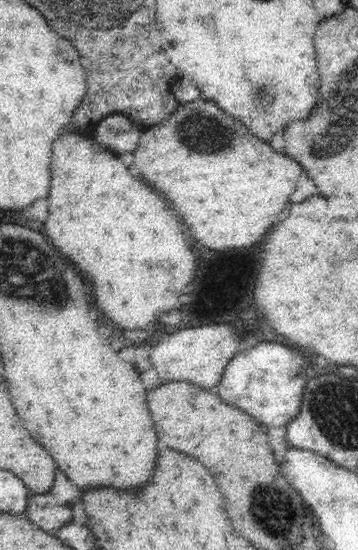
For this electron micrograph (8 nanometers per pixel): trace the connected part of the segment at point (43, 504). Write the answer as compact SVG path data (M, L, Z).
M51 493L28 495L25 516L46 532L55 532L72 520L70 506L60 506Z

